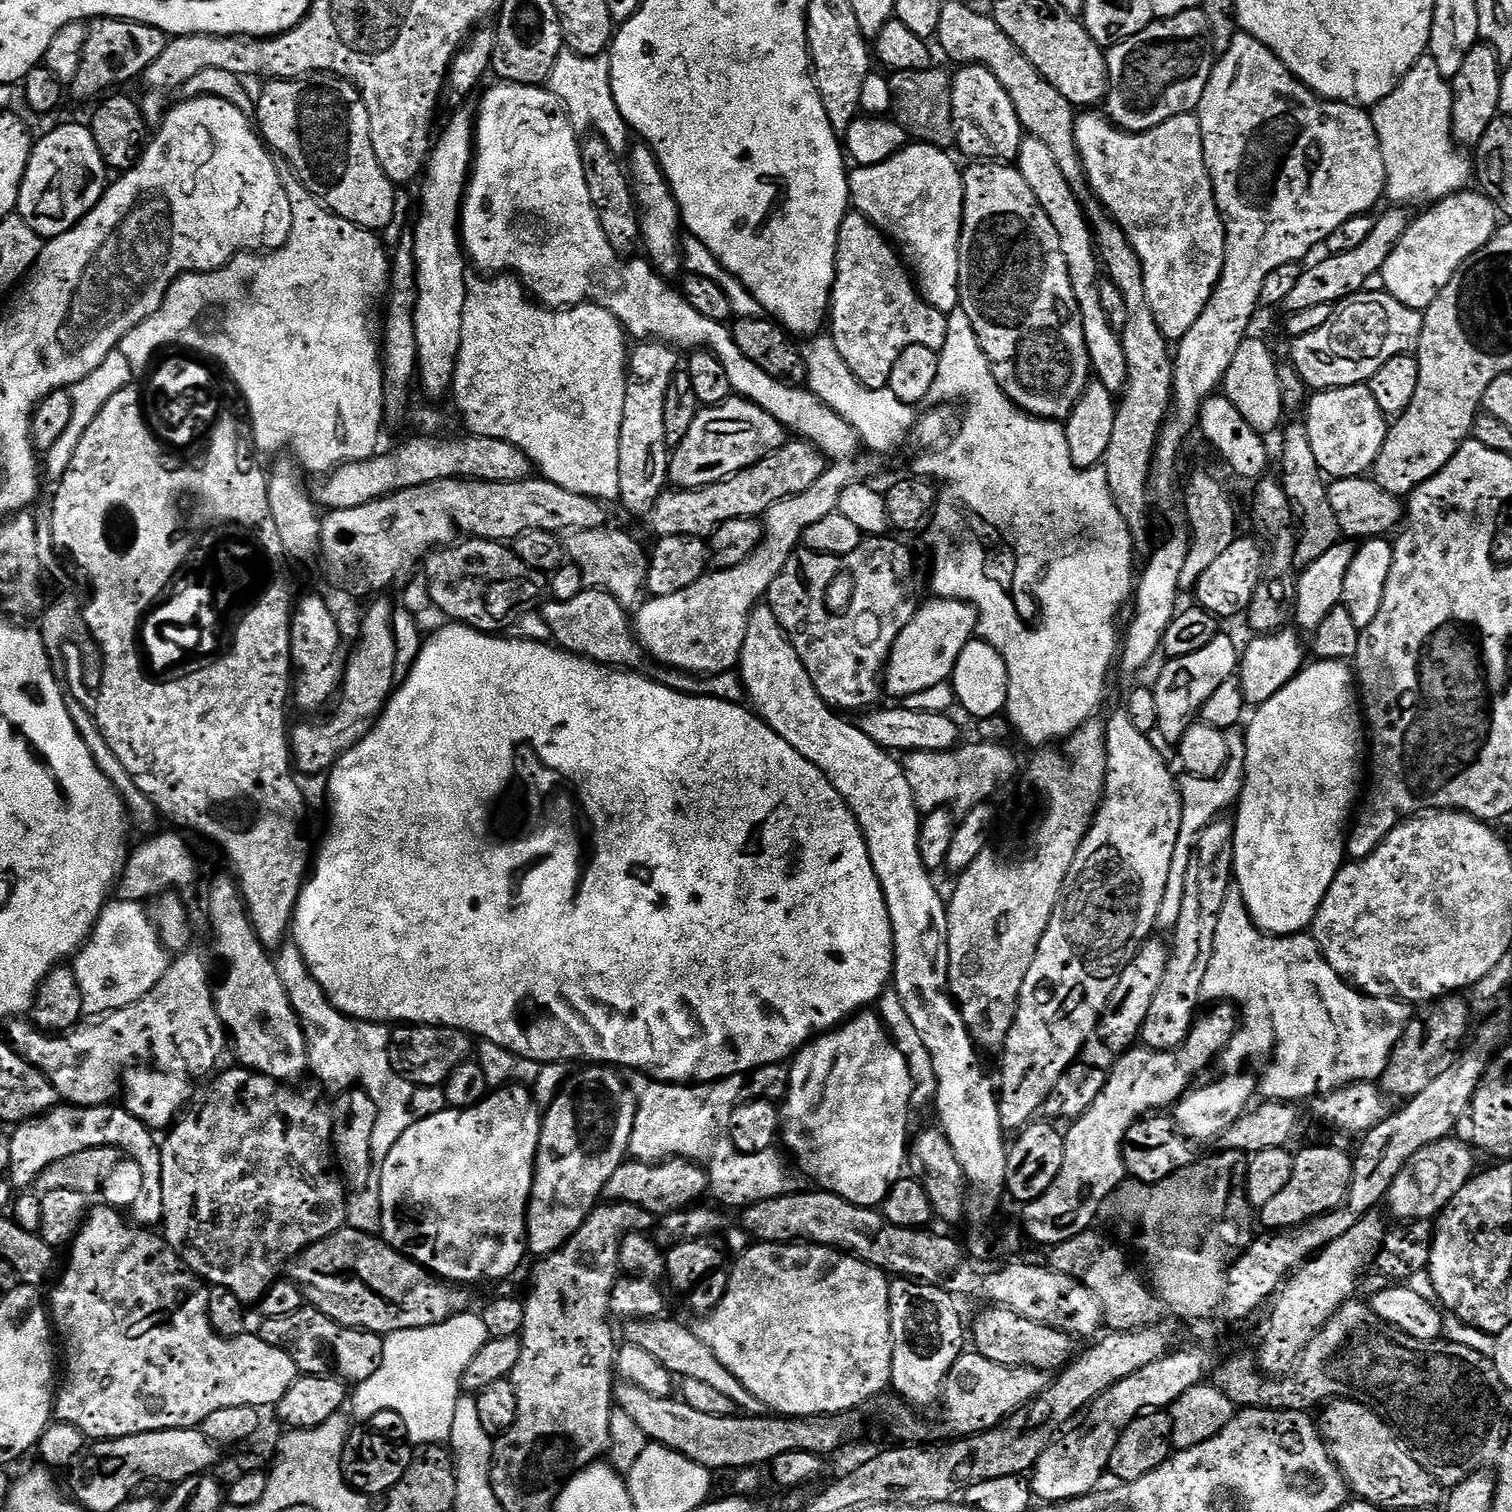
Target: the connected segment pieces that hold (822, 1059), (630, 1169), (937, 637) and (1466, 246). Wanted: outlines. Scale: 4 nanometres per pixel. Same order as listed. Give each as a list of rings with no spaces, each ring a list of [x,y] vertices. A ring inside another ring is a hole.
[[[865,1010],[844,1021],[839,1028],[817,1035],[808,1041],[796,1053],[790,1064],[790,1090],[782,1104],[782,1140],[788,1143],[788,1148],[800,1159],[800,1164],[817,1180],[819,1187],[825,1192],[833,1192],[846,1202],[854,1202],[854,1206],[879,1209],[888,1192],[897,1184],[906,1168],[909,1159],[910,1133],[908,1134],[908,1115],[914,1112],[911,1104],[912,1078],[907,1059],[900,1053],[898,1046],[889,1035],[883,1019],[875,1011]]]
[[[628,1158],[618,1166],[618,1170],[614,1170],[614,1174],[610,1174],[610,1182],[606,1182],[602,1196],[608,1202],[633,1204],[653,1214],[667,1214],[693,1207],[709,1192],[708,1173],[695,1160],[673,1158],[648,1164],[645,1160]]]
[[[936,598],[936,601],[925,603],[917,612],[916,617],[910,622],[910,626],[902,632],[892,648],[892,655],[888,657],[888,667],[884,674],[883,687],[892,696],[916,696],[919,692],[928,692],[939,684],[947,685],[952,678],[952,672],[956,669],[963,650],[978,632],[978,613],[975,604],[969,604],[966,600],[949,600]]]
[[[1465,190],[1435,203],[1413,219],[1402,238],[1386,258],[1382,273],[1383,287],[1408,308],[1426,310],[1447,284],[1479,254],[1498,227],[1498,209],[1491,195]]]

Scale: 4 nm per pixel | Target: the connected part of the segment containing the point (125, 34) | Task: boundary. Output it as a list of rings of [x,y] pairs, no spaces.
[[[97,18],[88,24],[86,50],[82,50],[82,63],[78,66],[78,74],[70,85],[70,92],[80,100],[88,100],[91,96],[103,97],[111,93],[119,84],[128,84],[132,79],[143,77],[144,71],[166,50],[169,37],[145,24],[136,24],[132,20],[113,20]]]

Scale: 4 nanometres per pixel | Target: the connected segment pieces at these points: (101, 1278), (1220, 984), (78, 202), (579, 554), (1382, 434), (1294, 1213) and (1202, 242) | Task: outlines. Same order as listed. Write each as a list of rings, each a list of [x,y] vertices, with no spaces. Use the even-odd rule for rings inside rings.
[[[100,1202],[96,1208],[93,1207],[88,1213],[88,1217],[84,1219],[84,1225],[80,1227],[80,1232],[73,1237],[70,1251],[72,1253],[68,1256],[68,1265],[63,1268],[59,1273],[60,1281],[56,1285],[53,1283],[52,1288],[52,1300],[50,1296],[50,1315],[52,1317],[52,1323],[54,1325],[55,1331],[60,1332],[64,1335],[64,1344],[62,1340],[62,1379],[58,1384],[58,1391],[54,1396],[54,1416],[56,1420],[65,1420],[70,1422],[74,1426],[78,1426],[78,1430],[82,1430],[85,1434],[85,1437],[89,1441],[95,1442],[98,1440],[113,1440],[114,1438],[126,1438],[127,1436],[133,1436],[139,1432],[153,1432],[154,1430],[166,1430],[167,1428],[194,1428],[200,1425],[203,1425],[203,1422],[206,1418],[210,1418],[210,1414],[214,1414],[214,1410],[224,1410],[226,1406],[250,1406],[251,1408],[259,1408],[261,1410],[267,1410],[268,1407],[279,1405],[280,1399],[286,1394],[286,1390],[290,1390],[290,1386],[296,1380],[298,1375],[298,1369],[294,1358],[290,1358],[290,1354],[284,1348],[279,1348],[277,1344],[267,1344],[259,1334],[245,1334],[243,1336],[220,1336],[214,1330],[214,1326],[210,1322],[210,1314],[208,1313],[208,1288],[206,1287],[205,1281],[201,1277],[197,1276],[187,1264],[184,1263],[184,1259],[176,1253],[175,1250],[168,1245],[167,1240],[164,1239],[163,1235],[159,1231],[153,1230],[148,1226],[141,1226],[133,1222],[121,1209],[113,1207],[112,1205]]]
[[[1229,898],[1218,918],[1216,953],[1206,974],[1203,999],[1227,1002],[1242,1013],[1242,1027],[1222,1053],[1225,1073],[1245,1071],[1247,1064],[1260,1064],[1272,1056],[1260,1084],[1263,1095],[1265,1092],[1272,1102],[1305,1102],[1311,1096],[1319,1097],[1352,1084],[1379,1081],[1392,1061],[1396,1043],[1414,1019],[1411,1003],[1367,996],[1339,976],[1324,957],[1315,935],[1270,936],[1262,932],[1240,898]]]
[[[87,123],[64,124],[44,137],[37,139],[32,145],[32,153],[22,178],[20,187],[20,203],[18,214],[41,238],[51,238],[66,234],[85,214],[96,206],[104,197],[104,189],[110,183],[110,169],[105,164],[98,146],[94,142],[94,134]]]
[[[593,530],[569,535],[566,540],[566,556],[571,563],[580,560],[577,566],[592,564],[588,572],[596,576],[596,580],[604,580],[604,589],[613,592],[617,600],[625,606],[639,606],[649,595],[648,566],[650,556],[640,549],[636,540],[631,540],[624,532],[608,532],[609,530]]]
[[[1368,384],[1345,388],[1326,388],[1315,393],[1308,404],[1308,432],[1306,438],[1318,458],[1318,466],[1325,477],[1336,480],[1354,479],[1371,473],[1376,459],[1388,440],[1389,421],[1378,406]]]
[[[1308,1148],[1304,1153],[1296,1156],[1296,1166],[1290,1182],[1286,1182],[1286,1187],[1281,1190],[1275,1198],[1270,1198],[1266,1206],[1259,1209],[1258,1220],[1265,1229],[1268,1230],[1291,1230],[1299,1228],[1300,1225],[1315,1220],[1317,1216],[1325,1216],[1328,1212],[1333,1212],[1340,1207],[1348,1198],[1348,1191],[1352,1188],[1352,1166],[1354,1160],[1350,1155],[1339,1152],[1336,1148]]]
[[[1088,110],[1085,114],[1077,115],[1076,118],[1076,148],[1080,151],[1080,160],[1084,163],[1084,170],[1088,174],[1088,183],[1093,192],[1100,200],[1101,204],[1108,209],[1113,220],[1117,220],[1121,228],[1128,233],[1128,241],[1134,246],[1138,258],[1144,267],[1144,281],[1146,282],[1146,298],[1150,302],[1150,308],[1162,334],[1170,342],[1183,340],[1184,335],[1193,328],[1194,322],[1198,320],[1204,312],[1204,305],[1198,300],[1204,296],[1211,296],[1219,284],[1219,276],[1214,270],[1222,270],[1224,266],[1224,250],[1227,247],[1227,225],[1217,205],[1216,191],[1213,188],[1212,179],[1209,176],[1208,164],[1205,162],[1204,139],[1201,134],[1201,124],[1199,117],[1193,113],[1185,113],[1182,116],[1170,118],[1165,124],[1159,124],[1148,132],[1125,132],[1123,128],[1117,126],[1111,119],[1103,120],[1100,116],[1095,116],[1095,111]]]

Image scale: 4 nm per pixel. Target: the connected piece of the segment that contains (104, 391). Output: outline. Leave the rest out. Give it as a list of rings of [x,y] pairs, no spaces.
[[[299,178],[285,179],[284,189],[290,198],[292,229],[283,248],[235,256],[231,264],[213,272],[185,272],[172,283],[156,313],[127,332],[118,350],[113,350],[98,370],[72,385],[74,415],[70,426],[66,426],[62,438],[50,446],[42,460],[47,479],[49,476],[52,482],[59,482],[64,477],[66,470],[70,470],[78,442],[82,442],[82,434],[90,430],[90,422],[98,418],[102,406],[134,380],[132,368],[143,365],[150,346],[169,339],[195,342],[197,347],[214,350],[214,356],[226,358],[226,370],[236,374],[238,392],[248,403],[246,412],[252,415],[254,444],[259,451],[261,448],[264,452],[276,452],[289,444],[306,467],[321,474],[331,472],[340,464],[377,455],[380,428],[384,424],[384,370],[371,312],[380,295],[382,300],[390,288],[389,249],[384,249],[375,231],[359,228],[331,212]]]

